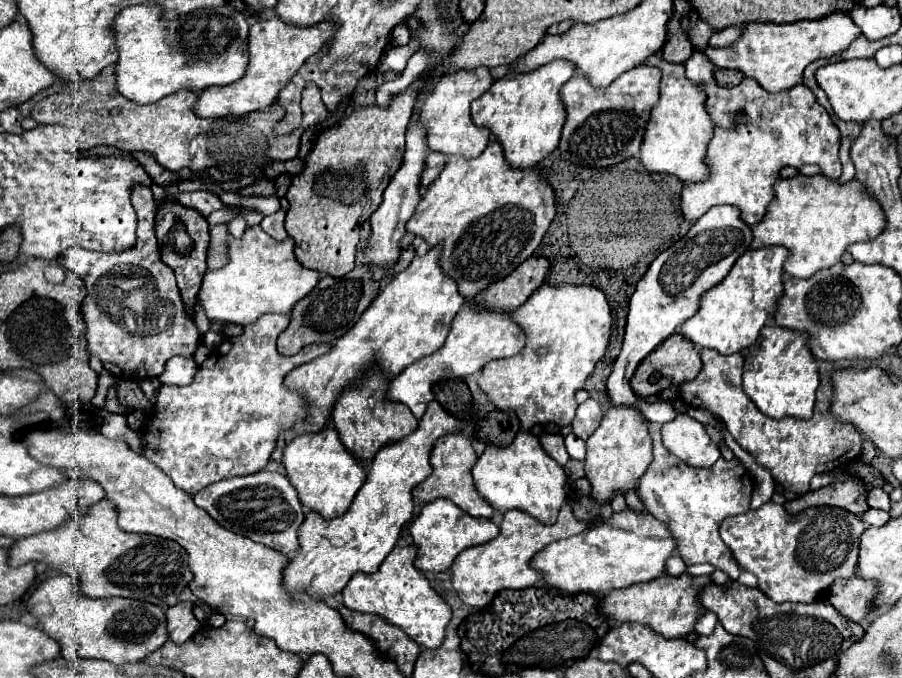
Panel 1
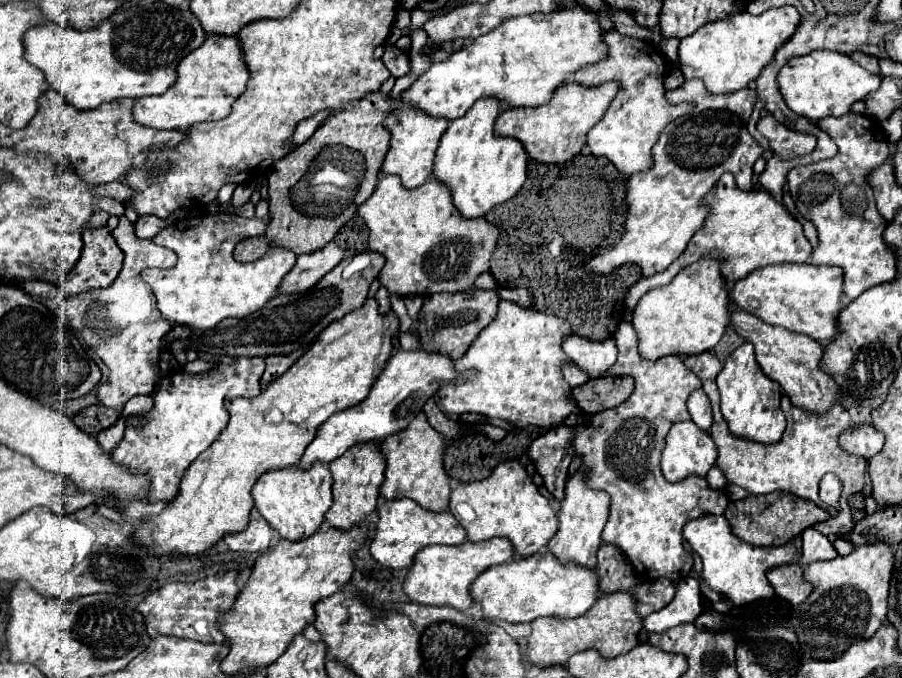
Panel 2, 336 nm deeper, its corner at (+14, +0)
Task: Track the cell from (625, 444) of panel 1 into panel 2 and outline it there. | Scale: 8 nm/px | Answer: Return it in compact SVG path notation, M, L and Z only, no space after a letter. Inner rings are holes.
M576 473L566 483L566 497L560 503L560 527L556 535L548 543L548 551L560 561L560 563L576 563L586 569L596 567L596 551L602 545L600 533L608 521L610 511L610 497L602 491L592 491L584 483L584 475Z

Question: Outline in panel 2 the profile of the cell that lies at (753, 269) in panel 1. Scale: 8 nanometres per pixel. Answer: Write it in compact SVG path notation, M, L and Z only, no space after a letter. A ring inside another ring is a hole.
M696 261L694 265L682 269L668 285L650 289L640 297L632 313L632 325L638 333L638 351L642 359L656 361L666 355L698 355L710 351L724 335L730 321L730 301L722 277L718 277L718 261Z

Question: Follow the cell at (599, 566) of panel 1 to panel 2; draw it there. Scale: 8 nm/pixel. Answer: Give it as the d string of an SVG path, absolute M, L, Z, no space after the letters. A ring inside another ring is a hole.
M550 553L520 557L504 565L486 569L470 585L470 597L482 607L484 619L502 619L508 623L526 623L538 617L580 617L598 599L596 571L586 571L578 565L562 565Z

